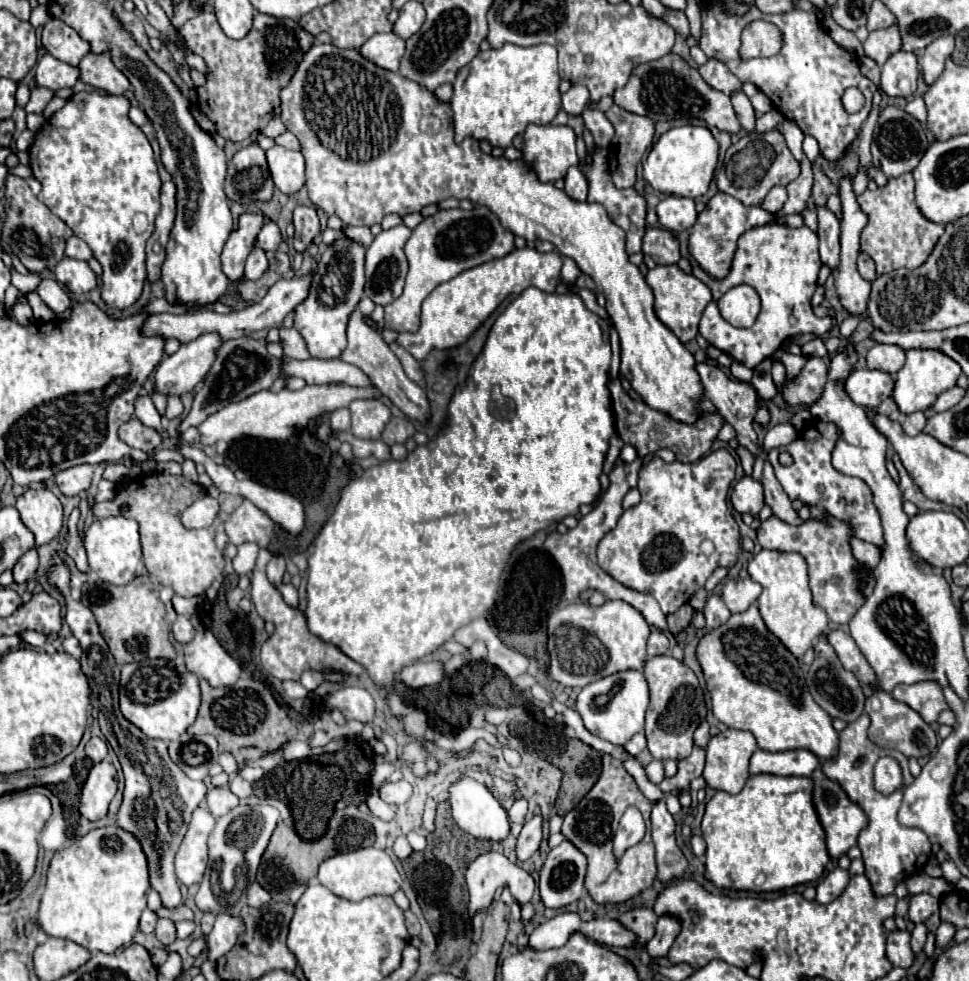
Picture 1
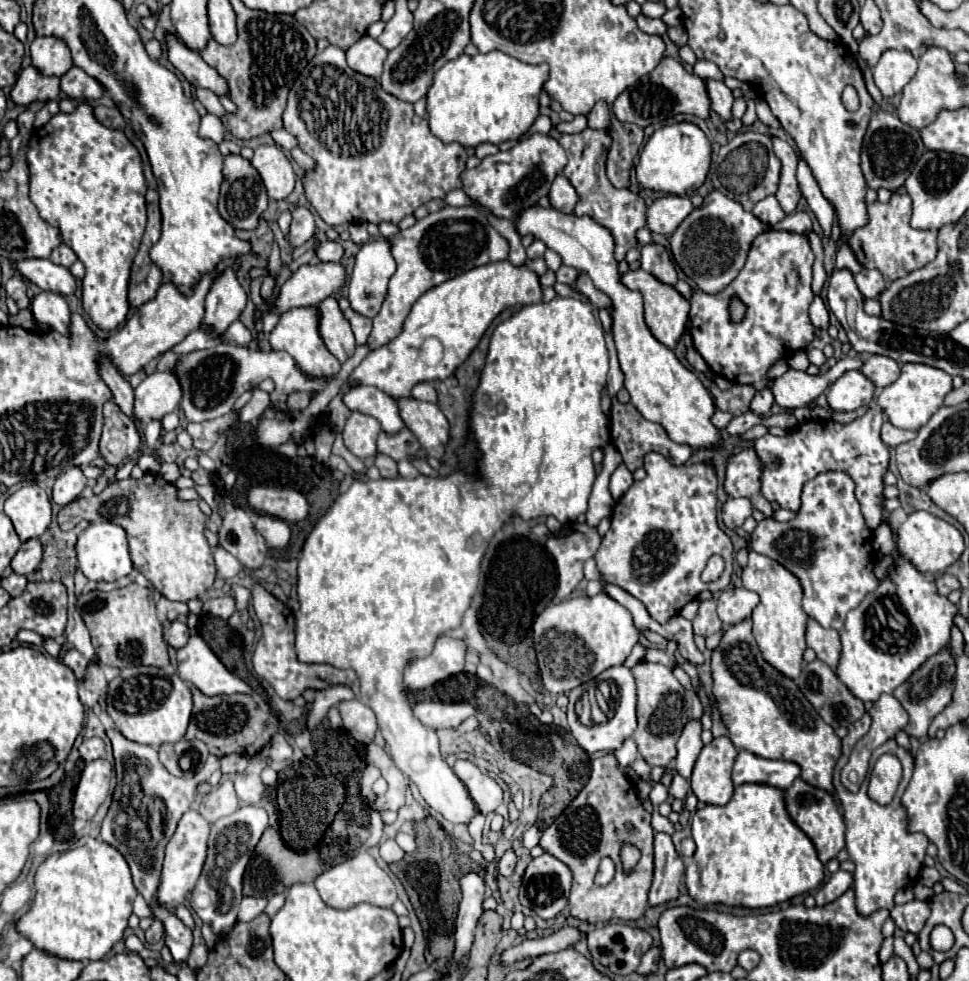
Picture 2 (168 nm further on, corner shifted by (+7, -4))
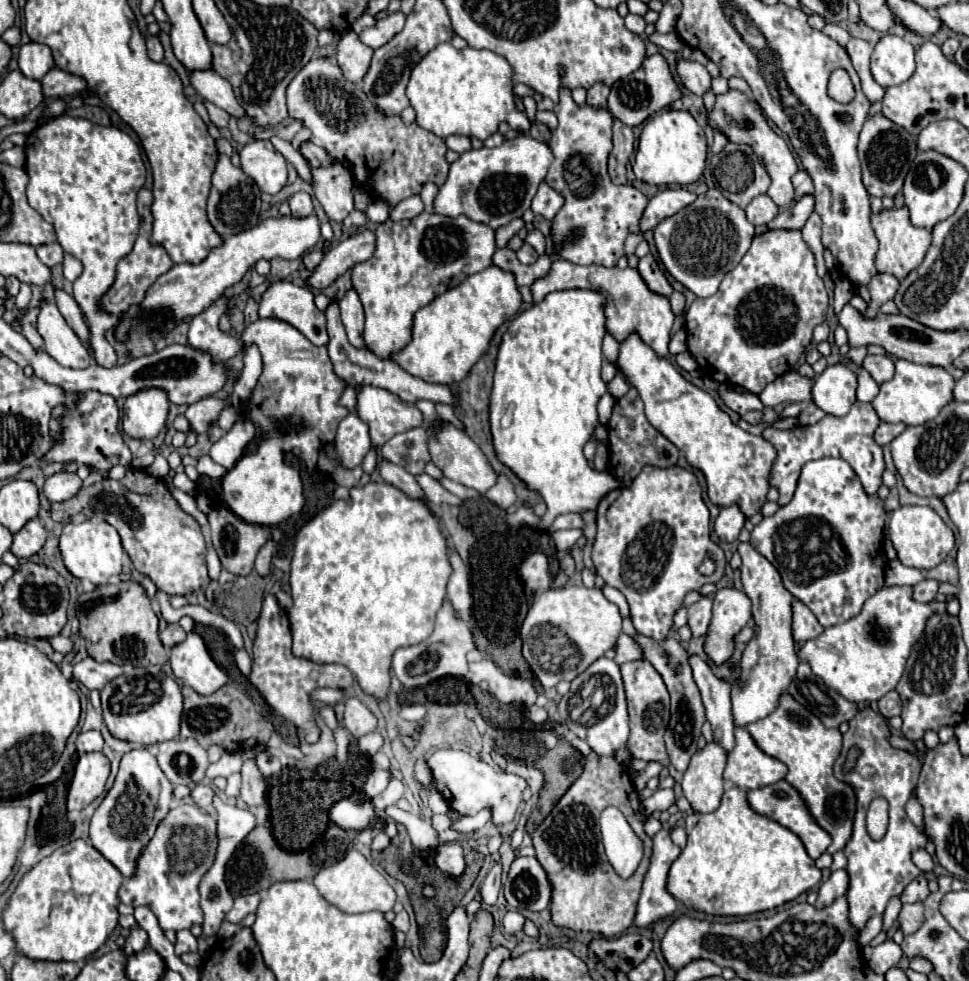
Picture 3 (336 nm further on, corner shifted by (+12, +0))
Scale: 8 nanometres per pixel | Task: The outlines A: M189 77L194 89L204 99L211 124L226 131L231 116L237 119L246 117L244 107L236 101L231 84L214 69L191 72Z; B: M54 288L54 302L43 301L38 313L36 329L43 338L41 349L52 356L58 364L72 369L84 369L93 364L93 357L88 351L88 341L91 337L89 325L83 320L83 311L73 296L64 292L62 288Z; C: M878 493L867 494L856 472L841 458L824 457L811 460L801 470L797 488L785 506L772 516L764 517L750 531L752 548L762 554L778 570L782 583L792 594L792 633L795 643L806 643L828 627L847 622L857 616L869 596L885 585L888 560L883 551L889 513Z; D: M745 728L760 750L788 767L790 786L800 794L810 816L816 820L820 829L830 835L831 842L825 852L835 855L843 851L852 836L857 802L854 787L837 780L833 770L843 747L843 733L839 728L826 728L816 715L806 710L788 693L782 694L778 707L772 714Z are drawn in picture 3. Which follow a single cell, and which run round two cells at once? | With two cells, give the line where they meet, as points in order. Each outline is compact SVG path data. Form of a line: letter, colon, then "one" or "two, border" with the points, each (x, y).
A: two, border (204, 101), (211, 101), (230, 117)
B: two, border (54, 301), (56, 309), (67, 325), (87, 344)
C: two, border (793, 598), (799, 599), (825, 628)
D: one

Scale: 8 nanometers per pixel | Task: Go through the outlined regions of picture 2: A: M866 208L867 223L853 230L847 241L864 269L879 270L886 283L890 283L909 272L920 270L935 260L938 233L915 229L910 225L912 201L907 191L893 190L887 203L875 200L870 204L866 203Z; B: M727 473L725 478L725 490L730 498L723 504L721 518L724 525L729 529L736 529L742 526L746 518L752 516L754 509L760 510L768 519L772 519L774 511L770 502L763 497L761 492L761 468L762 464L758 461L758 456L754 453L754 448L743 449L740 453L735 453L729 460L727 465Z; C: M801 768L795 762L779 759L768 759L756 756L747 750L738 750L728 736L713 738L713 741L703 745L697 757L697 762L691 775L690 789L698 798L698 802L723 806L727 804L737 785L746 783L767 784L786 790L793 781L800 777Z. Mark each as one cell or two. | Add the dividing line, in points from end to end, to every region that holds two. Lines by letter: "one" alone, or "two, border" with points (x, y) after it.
A: one
B: two, border (730, 497), (745, 496), (754, 508)
C: two, border (739, 750), (731, 773), (731, 779), (735, 786)

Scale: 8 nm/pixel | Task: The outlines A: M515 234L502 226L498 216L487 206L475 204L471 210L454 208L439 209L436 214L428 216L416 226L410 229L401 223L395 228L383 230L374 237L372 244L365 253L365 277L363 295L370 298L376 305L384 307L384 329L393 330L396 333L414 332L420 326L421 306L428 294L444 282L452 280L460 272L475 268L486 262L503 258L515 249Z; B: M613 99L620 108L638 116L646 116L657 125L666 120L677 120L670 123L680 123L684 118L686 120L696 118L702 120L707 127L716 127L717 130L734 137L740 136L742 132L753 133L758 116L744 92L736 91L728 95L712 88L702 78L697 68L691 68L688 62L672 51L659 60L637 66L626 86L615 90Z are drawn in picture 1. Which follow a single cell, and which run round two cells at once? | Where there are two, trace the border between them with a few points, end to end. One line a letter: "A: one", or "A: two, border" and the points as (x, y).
A: two, border (412, 229), (403, 248), (407, 259), (407, 272), (401, 294), (384, 307)
B: two, border (729, 95), (731, 108), (739, 121), (742, 131)

